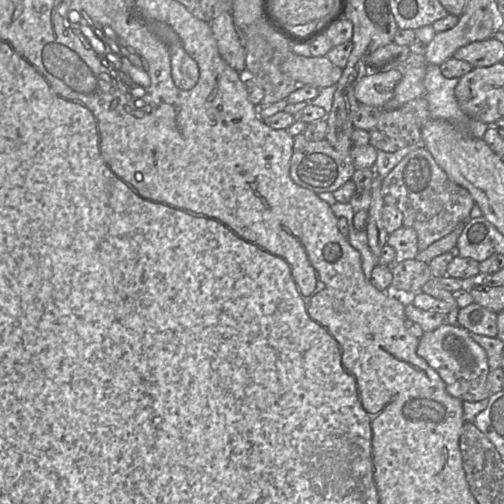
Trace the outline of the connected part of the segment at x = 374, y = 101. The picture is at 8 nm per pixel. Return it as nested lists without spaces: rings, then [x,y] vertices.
[[[397,69],[387,72],[369,72],[355,87],[356,99],[361,104],[382,109],[394,93],[396,85],[402,78]]]

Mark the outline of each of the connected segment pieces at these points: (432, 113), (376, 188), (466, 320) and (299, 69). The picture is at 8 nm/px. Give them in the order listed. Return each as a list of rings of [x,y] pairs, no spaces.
[[[429,64],[424,77],[425,98],[430,119],[443,119],[463,129],[473,138],[482,139],[489,125],[473,120],[459,108],[454,89],[459,78],[446,78],[439,66]]]
[[[374,177],[372,183],[372,200],[368,211],[368,219],[366,225],[366,232],[368,238],[368,245],[375,256],[379,256],[381,248],[387,244],[389,236],[382,222],[382,208],[385,205],[381,195],[380,177]]]
[[[474,302],[459,309],[456,323],[470,333],[497,337],[497,314]]]
[[[289,52],[288,59],[283,63],[283,72],[301,86],[325,88],[334,86],[339,81],[343,69],[334,65],[326,56],[307,57]]]

